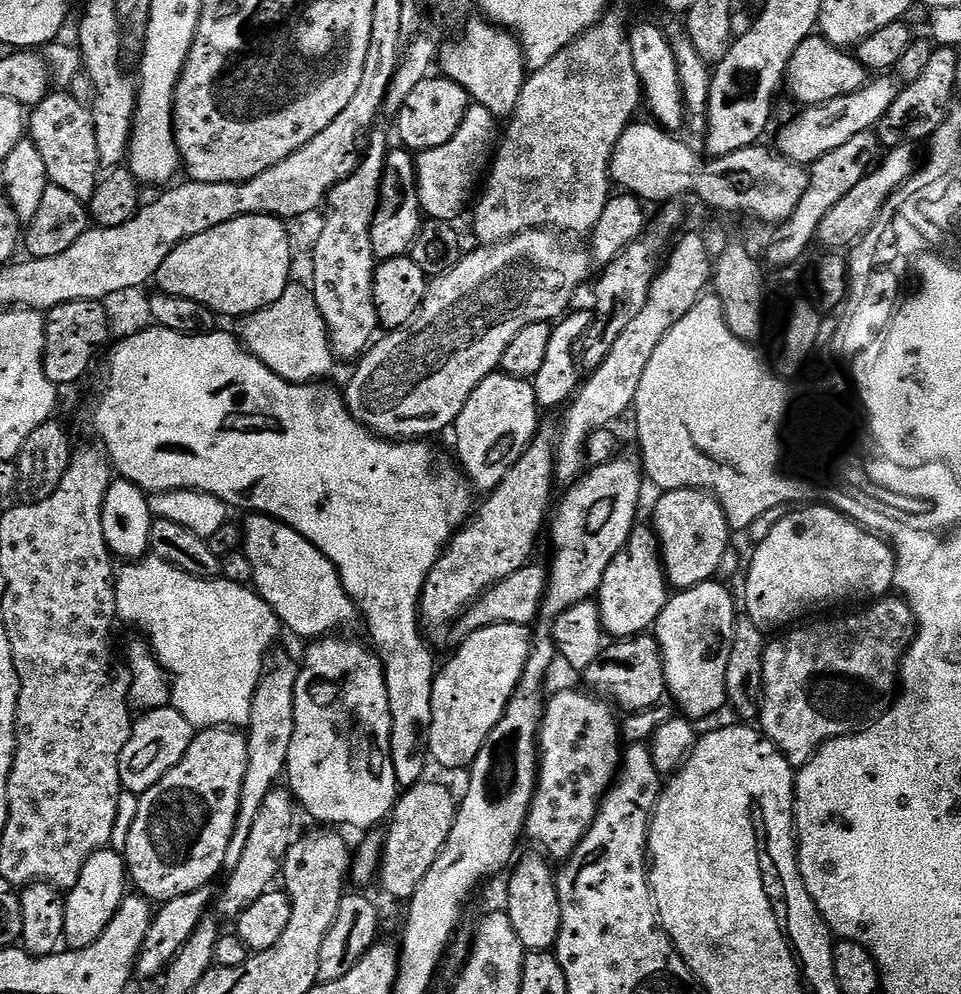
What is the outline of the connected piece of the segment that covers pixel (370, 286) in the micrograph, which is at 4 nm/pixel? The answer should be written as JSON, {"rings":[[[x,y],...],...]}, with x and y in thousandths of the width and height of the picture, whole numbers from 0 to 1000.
{"rings":[[[394,135],[386,138],[369,173],[345,188],[339,202],[341,218],[325,249],[323,289],[341,328],[341,349],[351,363],[374,363],[388,345],[391,330],[396,329],[389,304],[389,276],[393,263],[389,247],[385,247],[385,227],[393,221],[393,203],[398,200],[395,184],[402,172],[400,158],[405,152],[402,138]]]}

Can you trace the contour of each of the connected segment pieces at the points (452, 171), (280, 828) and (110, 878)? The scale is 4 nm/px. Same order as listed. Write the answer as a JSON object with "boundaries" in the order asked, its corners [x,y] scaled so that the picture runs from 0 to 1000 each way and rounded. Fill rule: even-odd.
{"boundaries":[[[[507,111],[488,112],[485,132],[481,137],[483,153],[479,153],[480,142],[473,140],[464,147],[456,147],[452,151],[443,151],[433,157],[433,182],[435,183],[437,207],[442,218],[470,223],[476,220],[473,217],[486,207],[487,188],[495,180],[498,182],[505,176],[506,162],[509,160],[510,150],[518,137],[515,124],[517,125],[517,122]]],[[[285,795],[277,803],[273,815],[268,815],[268,823],[264,825],[264,835],[260,835],[260,844],[256,847],[256,856],[252,859],[252,867],[241,878],[238,878],[237,891],[233,895],[233,902],[228,902],[227,913],[238,928],[250,925],[256,914],[264,911],[273,899],[277,899],[288,888],[293,877],[293,870],[298,859],[302,855],[305,845],[309,844],[308,817],[309,810],[303,796]]],[[[110,852],[93,863],[89,871],[85,871],[85,879],[81,879],[79,890],[70,894],[67,906],[67,945],[72,955],[88,954],[106,944],[130,903],[129,892],[134,889],[133,875],[124,856]]]]}

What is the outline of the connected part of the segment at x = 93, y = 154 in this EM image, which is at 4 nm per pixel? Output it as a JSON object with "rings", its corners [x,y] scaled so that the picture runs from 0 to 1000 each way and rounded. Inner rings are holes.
{"rings":[[[58,91],[51,95],[43,105],[36,106],[31,117],[31,137],[37,143],[40,155],[44,155],[44,163],[48,163],[48,175],[53,184],[65,187],[65,191],[77,195],[77,199],[93,202],[98,199],[98,191],[106,177],[106,166],[102,155],[102,139],[96,118],[96,110],[89,104],[70,97],[70,92]]]}

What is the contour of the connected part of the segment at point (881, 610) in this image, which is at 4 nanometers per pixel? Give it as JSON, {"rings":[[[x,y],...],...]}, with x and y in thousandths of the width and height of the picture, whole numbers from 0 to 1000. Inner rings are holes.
{"rings":[[[917,602],[911,606],[904,607],[902,610],[899,610],[899,613],[896,616],[891,616],[888,620],[878,620],[875,624],[857,624],[854,628],[841,628],[838,632],[828,632],[825,631],[823,634],[825,636],[820,636],[817,640],[812,640],[809,644],[800,643],[795,650],[795,665],[793,666],[793,678],[795,679],[795,707],[791,709],[791,722],[789,725],[790,731],[793,733],[796,740],[799,743],[806,746],[809,753],[815,757],[816,762],[821,765],[825,771],[836,771],[841,768],[842,765],[845,764],[845,761],[852,753],[856,751],[862,744],[868,744],[872,740],[886,740],[900,732],[903,731],[904,728],[911,728],[913,724],[917,724],[920,719],[923,718],[926,706],[931,705],[934,699],[934,685],[937,683],[937,670],[940,665],[942,658],[945,656],[945,651],[949,649],[949,645],[953,643],[953,621],[949,619],[948,612],[945,611],[945,605],[940,602],[933,602],[933,604],[928,604],[929,602]]]}

